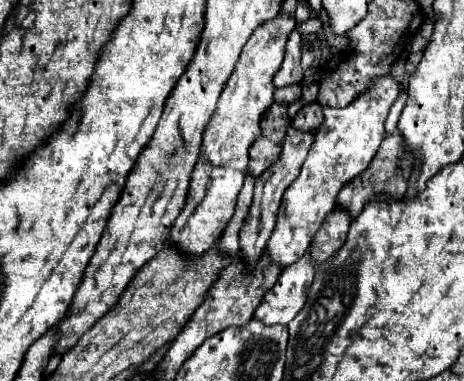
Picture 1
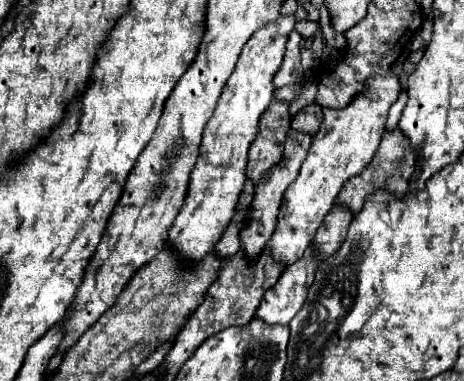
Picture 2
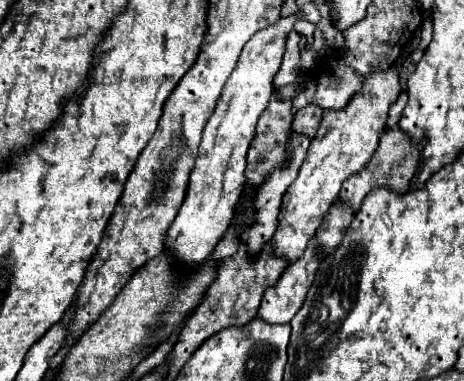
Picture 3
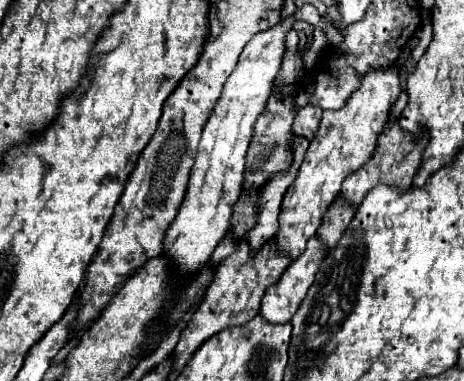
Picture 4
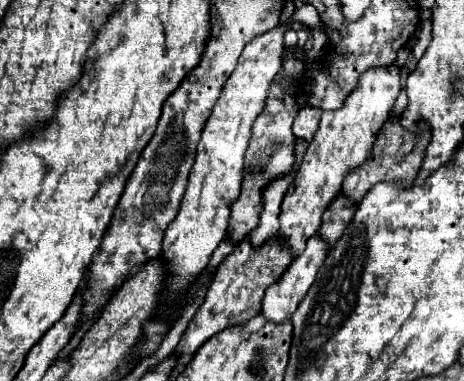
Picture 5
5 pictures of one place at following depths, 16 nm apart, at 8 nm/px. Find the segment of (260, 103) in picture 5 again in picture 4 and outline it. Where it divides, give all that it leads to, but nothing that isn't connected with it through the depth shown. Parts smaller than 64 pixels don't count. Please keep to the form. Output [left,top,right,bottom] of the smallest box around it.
[164,16,294,272]

